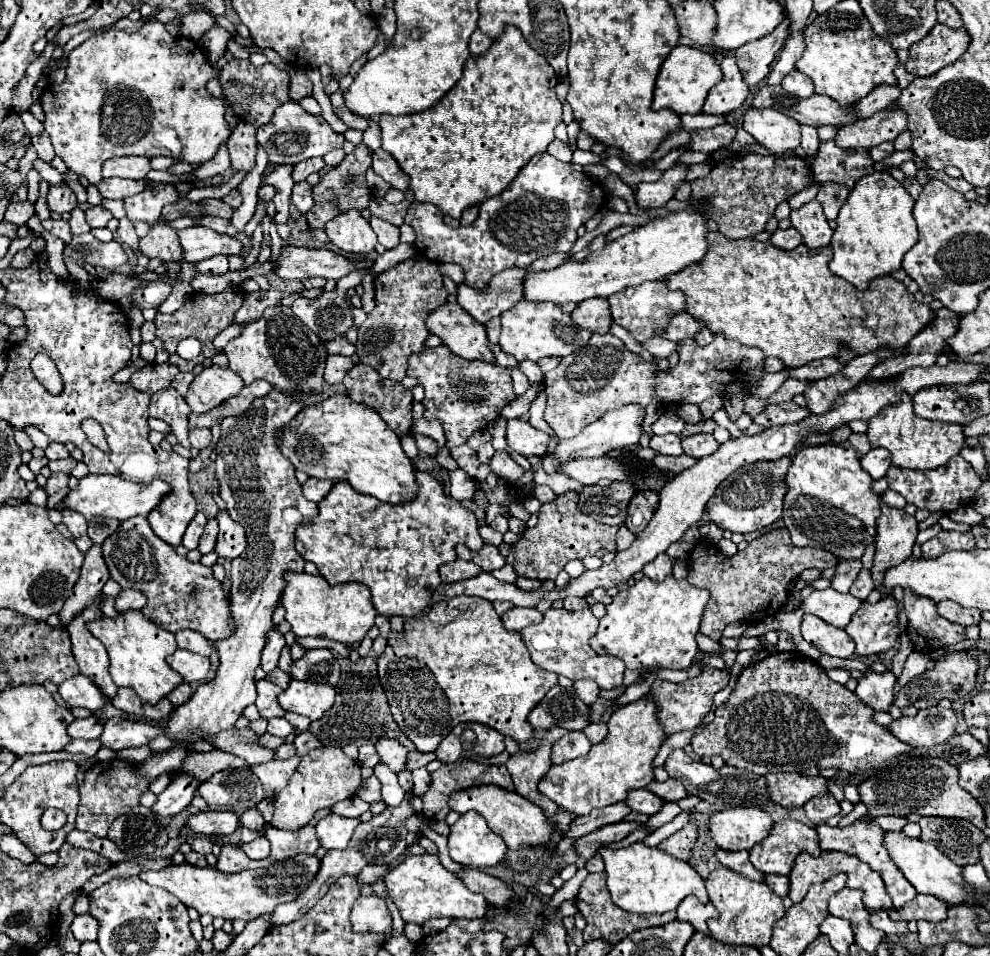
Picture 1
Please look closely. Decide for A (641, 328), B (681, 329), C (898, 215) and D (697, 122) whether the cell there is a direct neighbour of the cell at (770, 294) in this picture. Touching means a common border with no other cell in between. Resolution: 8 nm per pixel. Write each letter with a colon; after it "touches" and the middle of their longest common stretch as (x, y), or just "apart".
A: touches (681, 291)
B: touches (696, 319)
C: touches (846, 279)
D: apart

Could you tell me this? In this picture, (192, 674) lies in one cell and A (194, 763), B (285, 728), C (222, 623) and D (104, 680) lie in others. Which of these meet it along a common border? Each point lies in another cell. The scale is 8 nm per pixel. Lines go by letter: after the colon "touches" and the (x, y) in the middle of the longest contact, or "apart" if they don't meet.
A: apart
B: apart
C: apart
D: apart

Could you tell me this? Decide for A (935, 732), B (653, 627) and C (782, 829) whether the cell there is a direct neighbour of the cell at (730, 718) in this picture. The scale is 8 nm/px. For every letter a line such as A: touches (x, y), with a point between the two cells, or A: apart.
A: touches (900, 739)
B: apart
C: apart

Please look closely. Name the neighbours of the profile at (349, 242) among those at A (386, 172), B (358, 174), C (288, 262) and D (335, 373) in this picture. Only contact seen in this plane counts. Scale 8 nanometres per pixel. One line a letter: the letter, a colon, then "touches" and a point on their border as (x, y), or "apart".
A: apart
B: touches (349, 210)
C: touches (343, 253)
D: apart

